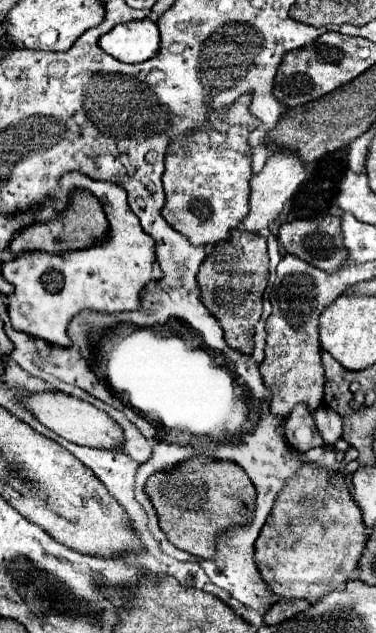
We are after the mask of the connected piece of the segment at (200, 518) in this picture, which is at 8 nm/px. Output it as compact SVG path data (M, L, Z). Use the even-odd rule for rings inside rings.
M194 457L172 471L156 473L148 479L146 493L158 511L158 521L170 543L200 559L214 559L218 537L232 527L248 525L256 503L252 481L236 463L206 457Z

